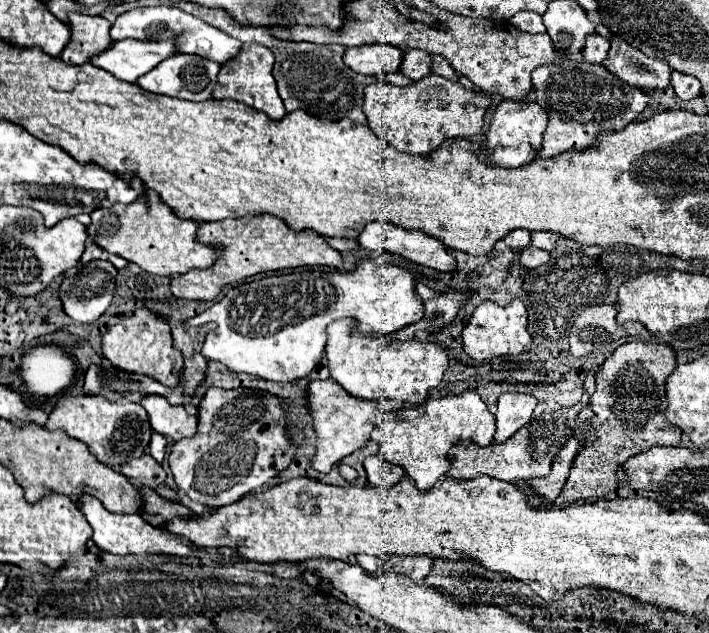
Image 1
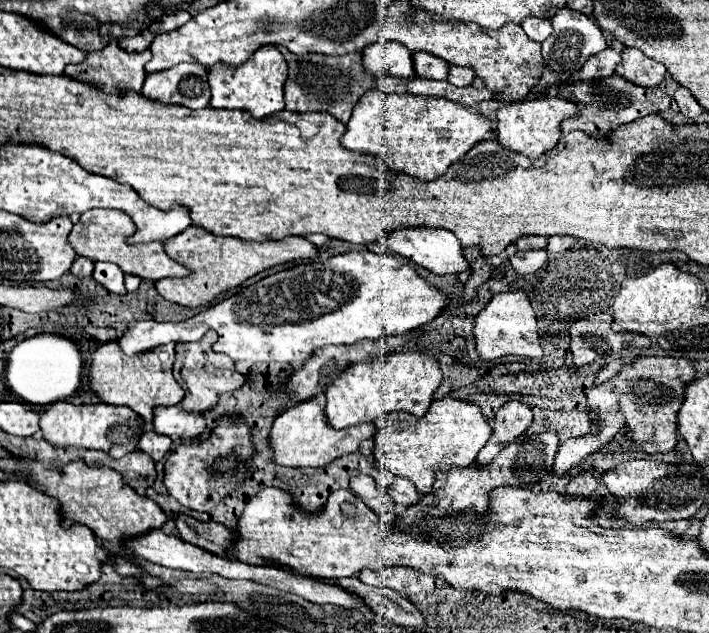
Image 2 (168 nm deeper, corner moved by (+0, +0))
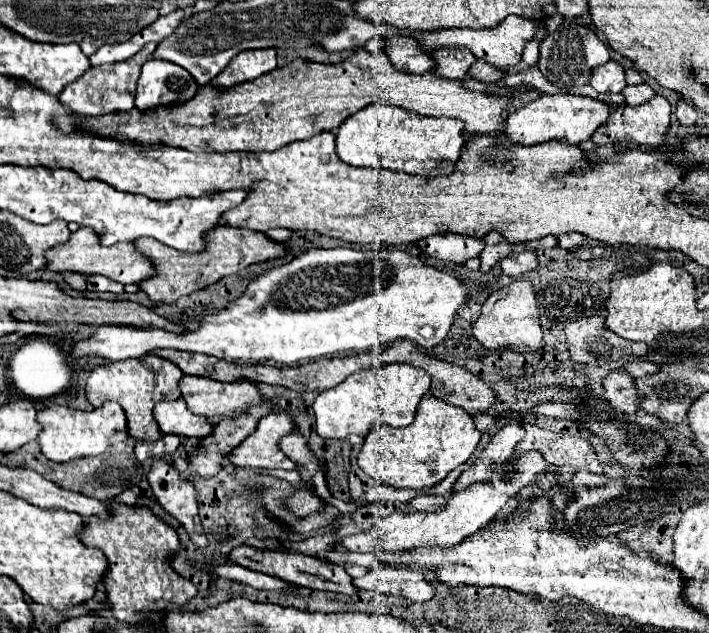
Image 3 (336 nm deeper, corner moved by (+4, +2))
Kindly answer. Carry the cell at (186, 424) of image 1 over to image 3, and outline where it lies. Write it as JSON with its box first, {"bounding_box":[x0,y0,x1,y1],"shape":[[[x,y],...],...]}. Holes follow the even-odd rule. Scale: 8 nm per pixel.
{"bounding_box":[153,399,213,439],"shape":[[[177,399],[171,403],[163,401],[155,405],[153,415],[161,433],[173,433],[173,435],[195,437],[195,439],[203,439],[213,433],[211,421],[203,415],[191,413],[183,399]]]}

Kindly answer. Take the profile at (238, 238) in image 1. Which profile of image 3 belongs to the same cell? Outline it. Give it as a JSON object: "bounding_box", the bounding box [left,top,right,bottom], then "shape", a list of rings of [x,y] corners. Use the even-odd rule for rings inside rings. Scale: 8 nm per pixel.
{"bounding_box":[133,225,285,303],"shape":[[[219,225],[215,233],[211,233],[211,247],[207,247],[207,253],[179,253],[167,245],[159,245],[159,241],[151,239],[135,239],[133,245],[137,251],[141,251],[147,259],[151,259],[155,273],[151,279],[141,281],[139,289],[145,291],[145,295],[151,301],[161,301],[161,303],[175,303],[183,295],[191,295],[193,291],[205,289],[223,277],[229,277],[241,269],[247,269],[253,263],[263,263],[269,259],[281,259],[285,255],[285,249],[267,239],[259,231],[249,231],[249,229],[235,229],[235,227],[225,227]]]}

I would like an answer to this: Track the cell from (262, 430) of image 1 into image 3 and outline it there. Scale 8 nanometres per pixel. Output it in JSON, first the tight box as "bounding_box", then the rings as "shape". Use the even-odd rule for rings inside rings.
{"bounding_box":[147,459,207,549],"shape":[[[159,459],[153,461],[153,467],[147,475],[149,485],[155,493],[157,503],[175,517],[191,537],[193,545],[199,549],[207,547],[207,537],[199,519],[199,507],[197,507],[197,491],[193,483],[183,481],[179,477],[179,471],[173,467],[173,463]]]}

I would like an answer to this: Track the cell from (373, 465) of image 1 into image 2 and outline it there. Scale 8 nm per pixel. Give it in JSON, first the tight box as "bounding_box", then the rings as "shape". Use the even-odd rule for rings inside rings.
{"bounding_box":[387,477,419,505],"shape":[[[395,477],[395,481],[387,487],[389,489],[389,495],[395,503],[399,505],[413,505],[419,501],[419,493],[417,489],[413,487],[413,483],[405,477]]]}

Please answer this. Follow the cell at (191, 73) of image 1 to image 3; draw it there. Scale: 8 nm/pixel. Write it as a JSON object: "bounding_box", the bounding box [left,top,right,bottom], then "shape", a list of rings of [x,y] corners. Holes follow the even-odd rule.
{"bounding_box":[135,59,197,109],"shape":[[[149,59],[137,81],[135,107],[155,109],[159,105],[171,105],[183,101],[183,97],[191,97],[197,87],[191,73],[183,67],[163,59]]]}

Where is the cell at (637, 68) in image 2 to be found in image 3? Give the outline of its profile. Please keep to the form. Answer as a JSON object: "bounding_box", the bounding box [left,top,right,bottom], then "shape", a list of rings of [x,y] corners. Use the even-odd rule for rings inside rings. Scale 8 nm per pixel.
{"bounding_box":[621,83,655,107],"shape":[[[641,83],[635,87],[625,87],[621,93],[625,95],[625,105],[631,105],[631,107],[639,107],[655,97],[655,91],[647,83]]]}

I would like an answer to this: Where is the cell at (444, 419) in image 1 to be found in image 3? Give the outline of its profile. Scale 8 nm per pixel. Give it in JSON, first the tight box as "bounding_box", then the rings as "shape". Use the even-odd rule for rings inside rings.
{"bounding_box":[359,397,481,489],"shape":[[[423,397],[417,407],[415,421],[405,429],[389,425],[377,425],[365,437],[365,445],[359,453],[359,467],[373,479],[395,489],[425,489],[433,487],[455,467],[463,465],[473,451],[481,433],[475,427],[473,417],[455,405],[439,401],[437,397]]]}

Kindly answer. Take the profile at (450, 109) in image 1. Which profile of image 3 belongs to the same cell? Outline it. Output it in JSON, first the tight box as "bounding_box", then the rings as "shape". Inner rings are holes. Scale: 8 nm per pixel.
{"bounding_box":[337,105,463,177],"shape":[[[369,105],[337,129],[337,155],[343,163],[353,167],[381,167],[391,171],[403,171],[409,175],[437,177],[451,175],[459,159],[463,139],[463,121],[449,117],[421,117],[407,113],[405,109]]]}

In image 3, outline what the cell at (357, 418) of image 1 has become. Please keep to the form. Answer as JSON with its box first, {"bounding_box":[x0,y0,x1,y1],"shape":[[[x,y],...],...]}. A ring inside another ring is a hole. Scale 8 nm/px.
{"bounding_box":[227,411,295,469],"shape":[[[287,411],[265,415],[257,429],[237,445],[227,457],[235,467],[279,467],[279,469],[295,469],[293,461],[285,457],[277,443],[281,437],[291,433],[293,417]]]}

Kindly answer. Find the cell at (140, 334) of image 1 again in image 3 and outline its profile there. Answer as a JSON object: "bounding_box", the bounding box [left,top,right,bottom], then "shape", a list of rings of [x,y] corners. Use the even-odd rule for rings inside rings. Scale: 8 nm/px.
{"bounding_box":[87,355,183,441],"shape":[[[145,355],[143,359],[125,359],[109,365],[99,365],[91,371],[87,379],[87,399],[93,407],[101,407],[105,401],[117,401],[127,417],[127,433],[133,439],[157,441],[161,437],[159,427],[155,425],[153,407],[159,401],[175,401],[181,397],[179,379],[183,377],[177,365],[171,365],[167,359],[155,355]]]}

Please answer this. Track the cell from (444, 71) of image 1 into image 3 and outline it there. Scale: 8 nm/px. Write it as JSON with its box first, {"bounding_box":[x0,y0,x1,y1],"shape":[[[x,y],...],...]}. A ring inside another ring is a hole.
{"bounding_box":[469,61,505,83],"shape":[[[477,61],[475,65],[471,65],[469,73],[471,73],[475,79],[483,81],[483,83],[497,83],[497,81],[501,81],[501,79],[505,77],[505,71],[495,69],[493,65],[489,65],[489,63],[485,63],[485,61]]]}

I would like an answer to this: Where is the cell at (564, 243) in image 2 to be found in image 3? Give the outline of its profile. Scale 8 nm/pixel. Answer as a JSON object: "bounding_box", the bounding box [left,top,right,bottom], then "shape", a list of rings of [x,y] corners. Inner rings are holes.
{"bounding_box":[559,233,585,249],"shape":[[[569,233],[569,235],[559,237],[559,247],[561,249],[573,249],[573,247],[581,245],[583,241],[585,241],[585,237],[581,233]]]}

